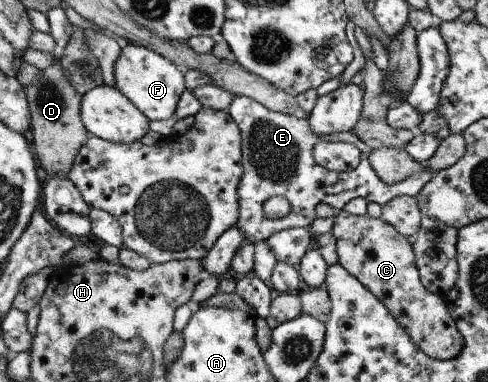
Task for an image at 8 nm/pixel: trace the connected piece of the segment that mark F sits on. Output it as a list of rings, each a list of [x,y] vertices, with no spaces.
[[[128,43],[122,45],[114,63],[116,87],[149,120],[167,120],[171,123],[176,105],[185,87],[185,75],[170,59],[149,48]]]

